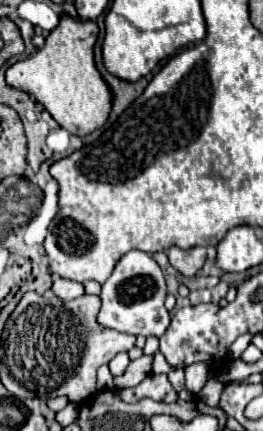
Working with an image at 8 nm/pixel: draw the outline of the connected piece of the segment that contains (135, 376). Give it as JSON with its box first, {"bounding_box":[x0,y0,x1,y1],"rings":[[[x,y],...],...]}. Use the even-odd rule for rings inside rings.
{"bounding_box":[114,355,152,389],"rings":[[[142,355],[140,359],[136,361],[130,361],[126,373],[122,377],[116,377],[114,379],[114,387],[116,389],[122,389],[122,387],[136,387],[152,369],[152,357],[148,355]]]}

